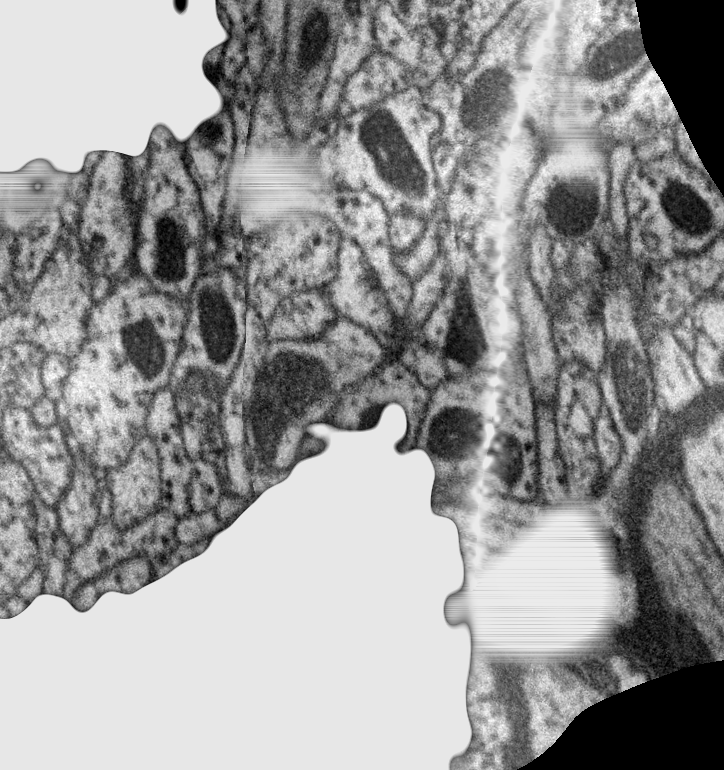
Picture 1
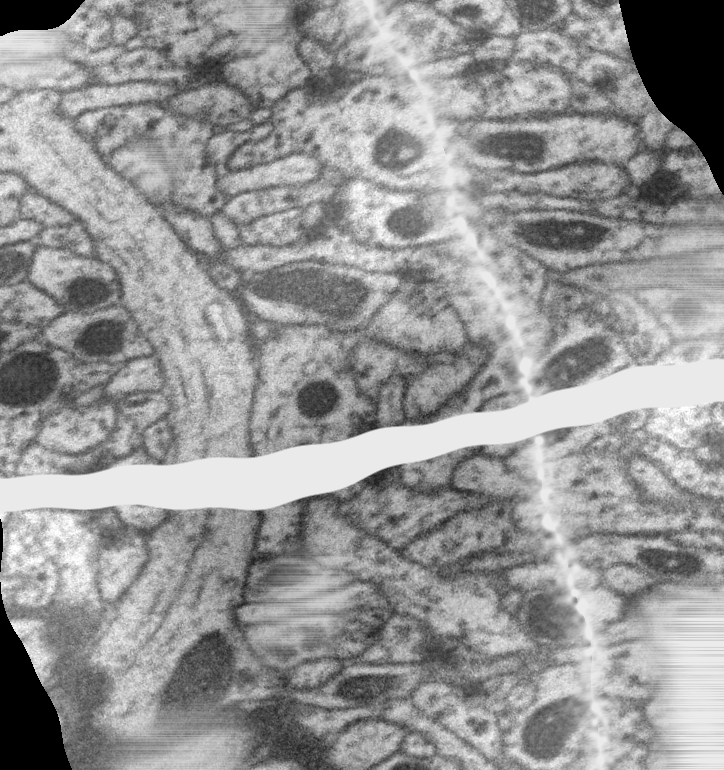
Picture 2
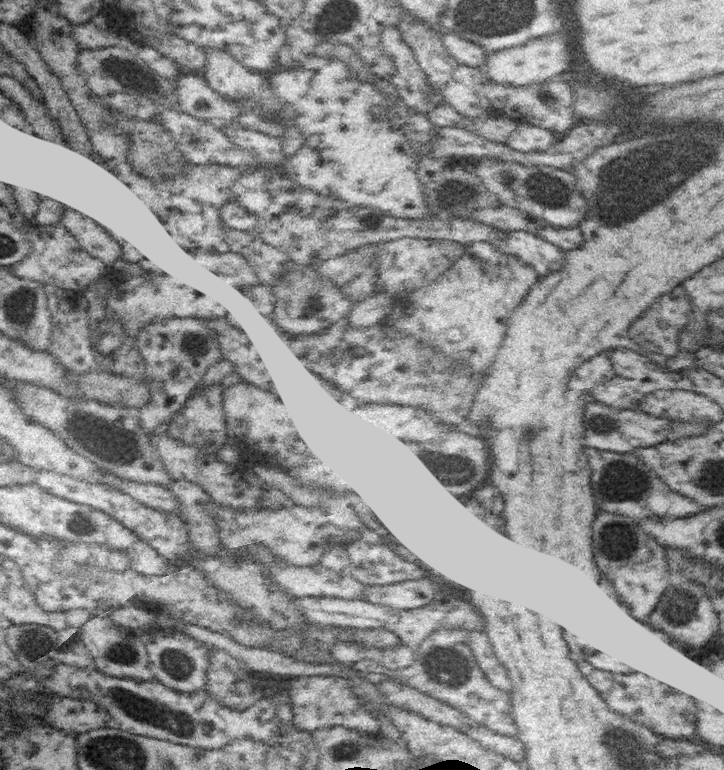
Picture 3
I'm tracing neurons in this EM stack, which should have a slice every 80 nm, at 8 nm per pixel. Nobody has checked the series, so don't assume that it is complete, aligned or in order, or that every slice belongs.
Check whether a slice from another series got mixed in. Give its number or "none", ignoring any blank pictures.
none

